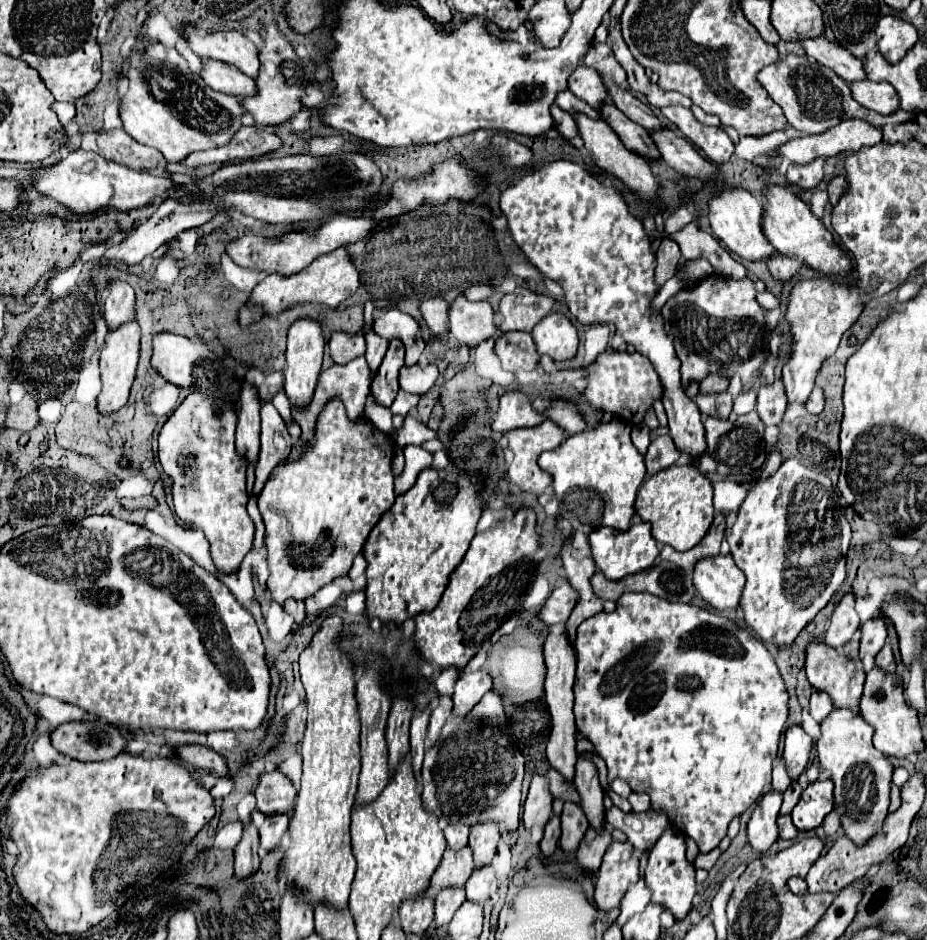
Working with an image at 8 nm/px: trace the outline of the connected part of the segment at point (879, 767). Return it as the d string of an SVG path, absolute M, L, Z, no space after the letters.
M833 710L823 722L821 722L821 736L817 740L817 756L821 768L831 772L831 780L835 782L835 810L841 816L841 828L845 836L849 836L857 846L865 846L873 834L881 832L881 826L887 816L889 808L889 792L891 792L891 778L893 778L893 764L887 756L883 756L879 750L875 750L873 742L873 728L861 718L861 714L855 714L851 710Z

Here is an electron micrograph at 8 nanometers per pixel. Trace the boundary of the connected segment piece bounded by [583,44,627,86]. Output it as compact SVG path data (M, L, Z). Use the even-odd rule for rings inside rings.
M593 44L583 60L585 66L595 68L603 78L609 78L613 84L621 86L627 80L625 70L621 68L621 64L613 58L613 52L607 44ZM595 46L595 48L593 48Z

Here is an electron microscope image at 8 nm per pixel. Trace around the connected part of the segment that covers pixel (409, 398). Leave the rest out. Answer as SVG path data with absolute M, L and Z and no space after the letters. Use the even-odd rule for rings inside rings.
M401 390L401 392L397 392L395 402L391 404L391 414L393 414L393 416L395 416L395 414L407 416L407 412L417 406L417 402L419 402L419 396L417 396L417 394L407 394L407 392Z

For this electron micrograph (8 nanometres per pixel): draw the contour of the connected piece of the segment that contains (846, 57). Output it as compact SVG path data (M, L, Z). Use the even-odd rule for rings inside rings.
M817 38L817 40L805 40L803 48L807 56L813 56L819 64L833 68L837 76L841 76L847 84L851 82L861 82L865 80L865 68L863 62L847 52L843 46L827 40L827 38Z

